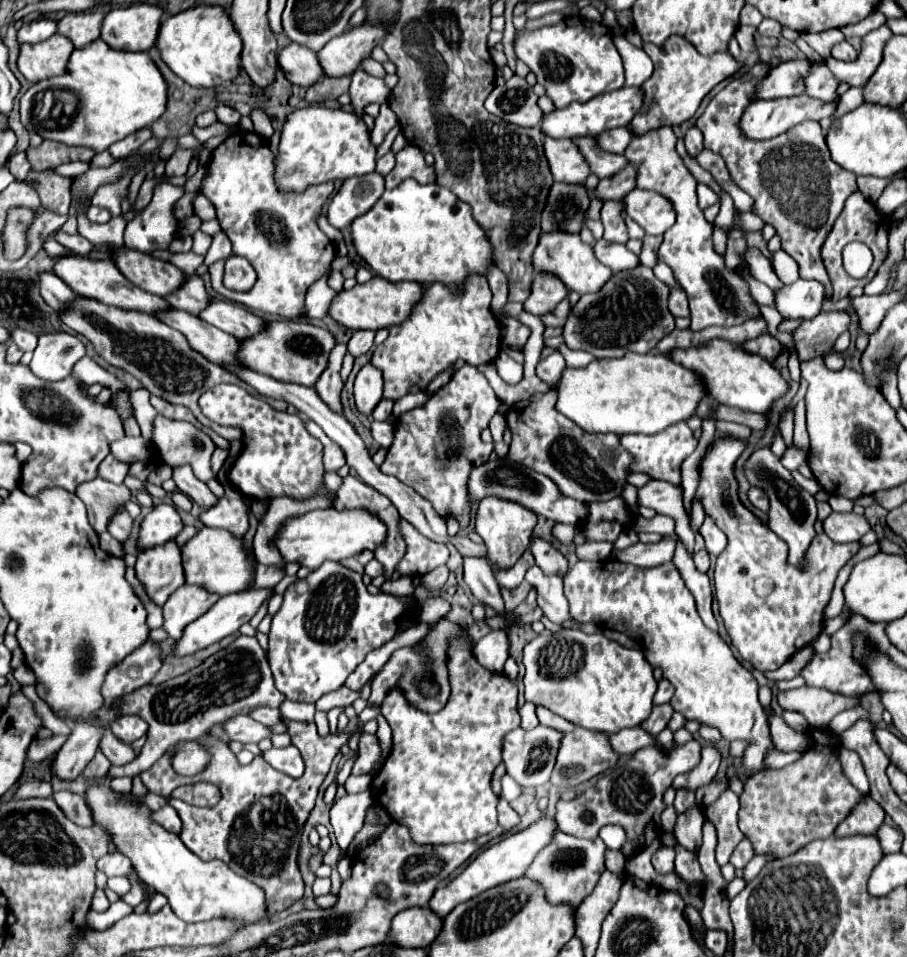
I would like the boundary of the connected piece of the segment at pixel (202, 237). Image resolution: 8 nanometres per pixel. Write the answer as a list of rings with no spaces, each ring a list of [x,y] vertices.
[[[196,232],[194,234],[194,246],[192,246],[192,250],[196,252],[196,254],[206,254],[208,252],[208,248],[210,248],[210,242],[212,242],[212,238],[208,236],[208,234],[204,234],[204,232]]]

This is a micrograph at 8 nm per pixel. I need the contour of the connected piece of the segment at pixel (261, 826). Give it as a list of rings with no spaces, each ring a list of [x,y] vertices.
[[[284,720],[284,724],[286,732],[292,738],[292,744],[300,750],[302,760],[306,764],[306,772],[300,778],[290,778],[270,768],[262,760],[262,756],[256,756],[248,766],[242,766],[238,764],[230,748],[210,734],[204,734],[196,740],[198,744],[210,748],[210,762],[196,776],[182,776],[174,772],[172,752],[176,752],[178,742],[172,744],[158,762],[154,762],[146,772],[140,774],[148,792],[156,792],[166,798],[172,794],[174,782],[190,784],[204,780],[216,784],[222,790],[222,800],[214,808],[194,808],[180,800],[168,798],[168,804],[178,812],[182,820],[180,840],[198,858],[228,862],[232,870],[256,882],[266,892],[268,910],[272,910],[272,914],[290,908],[304,894],[304,880],[296,864],[304,822],[310,810],[314,808],[318,788],[330,770],[332,758],[338,754],[340,746],[347,744],[351,737],[348,733],[320,736],[314,722]]]

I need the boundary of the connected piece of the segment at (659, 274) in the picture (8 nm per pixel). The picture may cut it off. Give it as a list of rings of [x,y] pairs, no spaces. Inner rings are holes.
[[[658,262],[658,264],[654,266],[654,274],[656,274],[656,278],[662,280],[666,286],[674,286],[674,284],[676,284],[676,280],[672,280],[672,270],[670,270],[664,262]]]

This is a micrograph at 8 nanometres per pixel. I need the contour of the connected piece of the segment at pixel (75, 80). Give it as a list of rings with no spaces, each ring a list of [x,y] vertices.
[[[98,38],[88,46],[72,52],[64,76],[54,76],[32,84],[20,100],[20,116],[22,124],[42,138],[56,140],[66,146],[88,146],[96,152],[102,152],[108,150],[114,142],[154,124],[166,112],[166,94],[168,84],[148,52],[114,50],[102,38]]]

